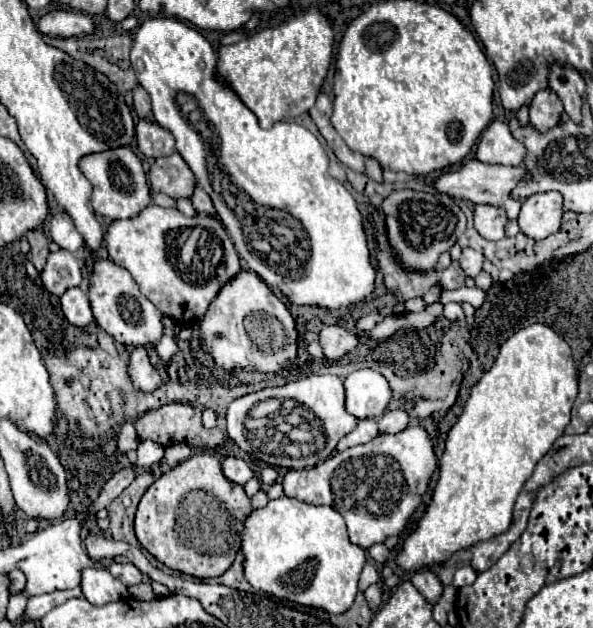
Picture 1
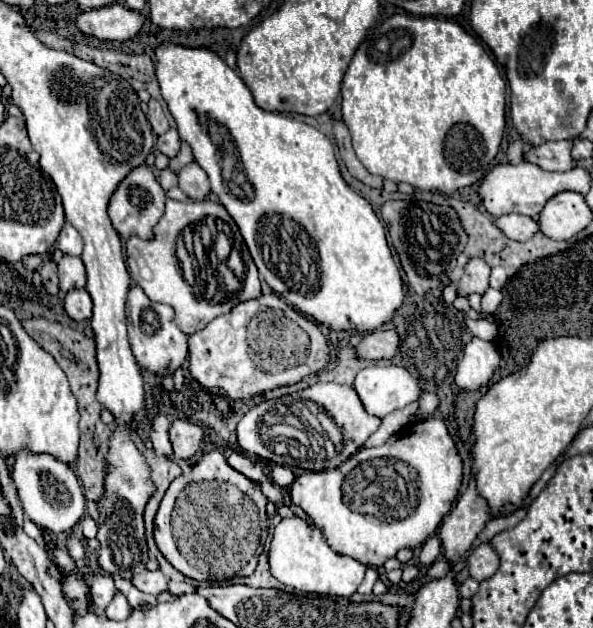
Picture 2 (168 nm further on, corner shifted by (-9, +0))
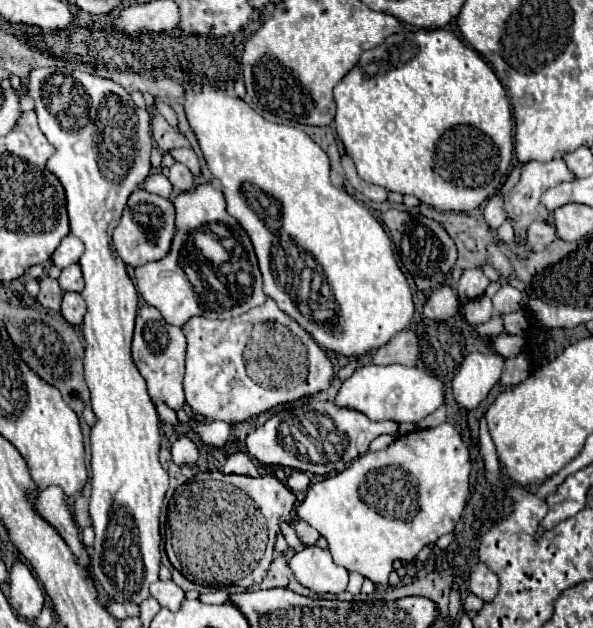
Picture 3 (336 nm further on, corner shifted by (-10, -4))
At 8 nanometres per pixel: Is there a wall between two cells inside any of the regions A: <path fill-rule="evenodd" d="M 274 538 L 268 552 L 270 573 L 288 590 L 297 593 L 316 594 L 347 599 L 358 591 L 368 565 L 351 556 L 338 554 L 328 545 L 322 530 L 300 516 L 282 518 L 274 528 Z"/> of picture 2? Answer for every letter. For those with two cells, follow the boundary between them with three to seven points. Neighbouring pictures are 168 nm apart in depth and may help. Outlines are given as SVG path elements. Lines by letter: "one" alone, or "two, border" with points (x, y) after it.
A: one

